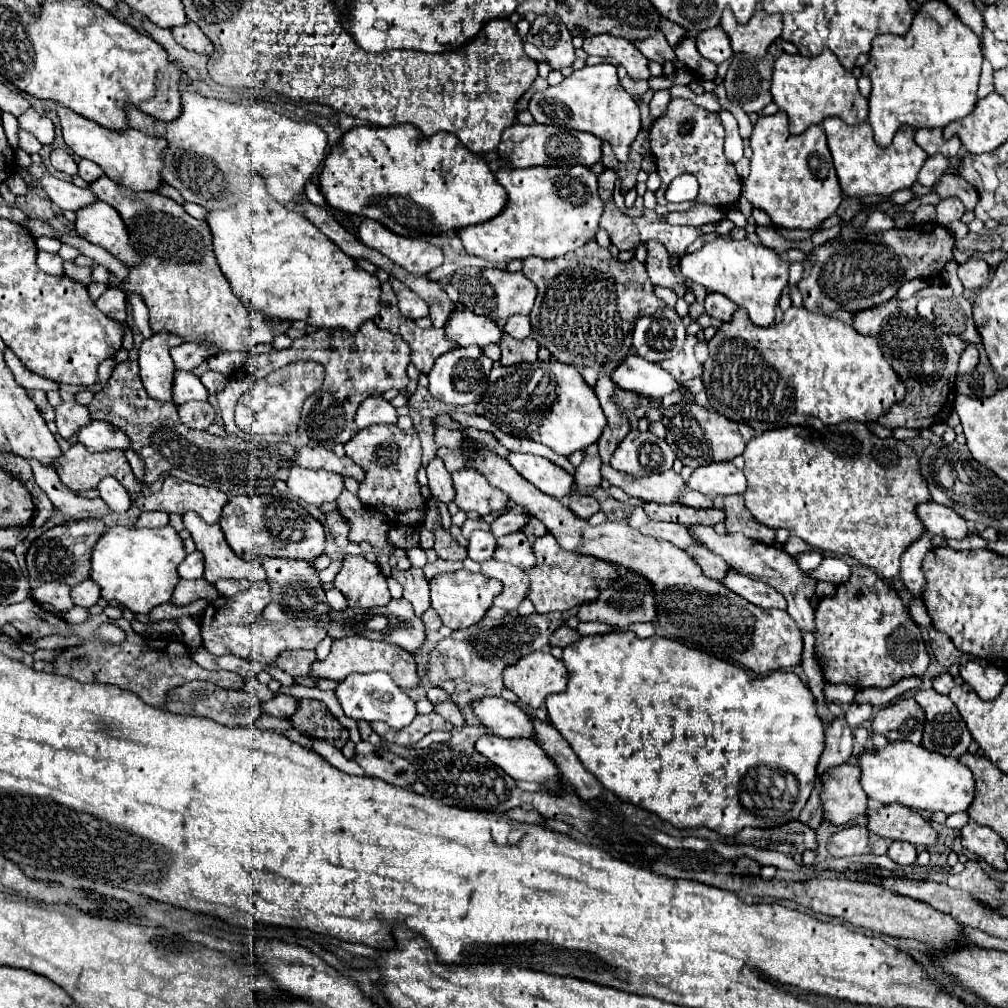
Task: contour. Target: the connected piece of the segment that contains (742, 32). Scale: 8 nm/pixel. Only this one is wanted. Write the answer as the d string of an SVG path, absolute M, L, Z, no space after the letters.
M723 10L721 18L721 28L731 38L731 48L757 58L763 58L769 44L781 36L781 26L781 20L771 20L765 10L757 10L747 24L739 24L731 10Z

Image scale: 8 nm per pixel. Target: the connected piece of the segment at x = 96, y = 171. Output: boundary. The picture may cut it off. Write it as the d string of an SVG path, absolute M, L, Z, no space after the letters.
M81 160L77 174L79 174L87 184L91 184L91 182L95 182L97 178L103 176L103 170L101 170L95 162L91 162L91 160Z

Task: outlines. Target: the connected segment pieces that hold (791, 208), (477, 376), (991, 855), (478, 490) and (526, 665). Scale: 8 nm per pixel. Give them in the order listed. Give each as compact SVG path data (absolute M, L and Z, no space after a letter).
M779 110L773 116L757 120L751 134L751 150L751 174L743 182L743 196L755 208L767 212L775 226L815 230L825 218L837 212L843 194L821 124L793 136L787 130L787 114Z
M457 346L449 350L449 354L441 354L441 358L437 358L435 366L429 372L429 392L437 400L453 406L477 402L481 394L487 390L491 366L493 362L483 354L479 346Z
M967 822L961 828L961 844L975 856L987 860L997 870L1007 870L1005 850L1007 844L995 834L995 830L989 830L989 826L981 826L977 822Z
M471 468L453 472L453 486L457 492L455 504L463 512L477 512L485 516L503 510L507 502L507 496L501 490L489 486L487 480Z
M533 652L505 668L505 686L517 694L519 702L539 708L553 692L565 692L567 668L549 652Z

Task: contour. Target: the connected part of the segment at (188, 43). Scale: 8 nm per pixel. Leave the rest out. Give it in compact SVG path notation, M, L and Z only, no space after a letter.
M187 20L185 26L175 26L175 28L171 28L171 32L173 32L173 38L175 38L181 46L185 46L187 50L195 50L195 52L201 52L201 54L211 54L211 52L213 52L211 40L209 40L209 38L201 32L201 28L199 28L195 22L191 22L191 20Z

